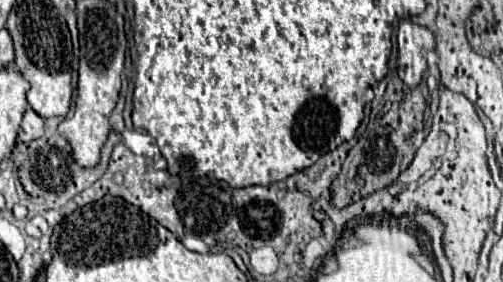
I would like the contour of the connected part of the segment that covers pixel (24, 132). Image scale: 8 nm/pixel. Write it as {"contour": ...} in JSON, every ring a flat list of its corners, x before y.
{"contour":[[29,106,23,114,23,122,21,122,21,130,19,130,19,138,23,142,31,142,37,140,43,134,43,118]]}

